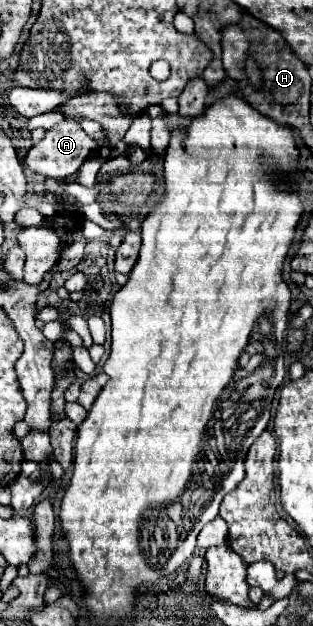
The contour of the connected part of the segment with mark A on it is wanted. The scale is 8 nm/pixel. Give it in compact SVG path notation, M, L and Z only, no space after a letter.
M62 121L58 125L54 125L52 129L46 131L44 139L40 143L36 143L36 147L30 151L30 155L24 159L24 165L36 173L42 173L46 177L52 179L66 179L70 175L74 175L80 165L96 151L100 151L104 145L108 145L106 141L96 141L90 135L84 133L84 129L80 127L80 123L76 121Z

